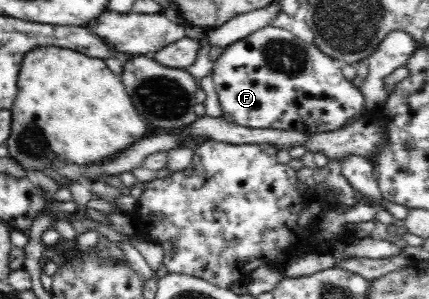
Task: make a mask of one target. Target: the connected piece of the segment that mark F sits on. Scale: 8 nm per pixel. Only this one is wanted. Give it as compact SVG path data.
M268 25L242 41L217 51L212 81L224 111L224 120L252 129L288 129L306 134L336 131L367 107L363 93L341 72L341 65L322 53L313 43L306 43L286 29Z

